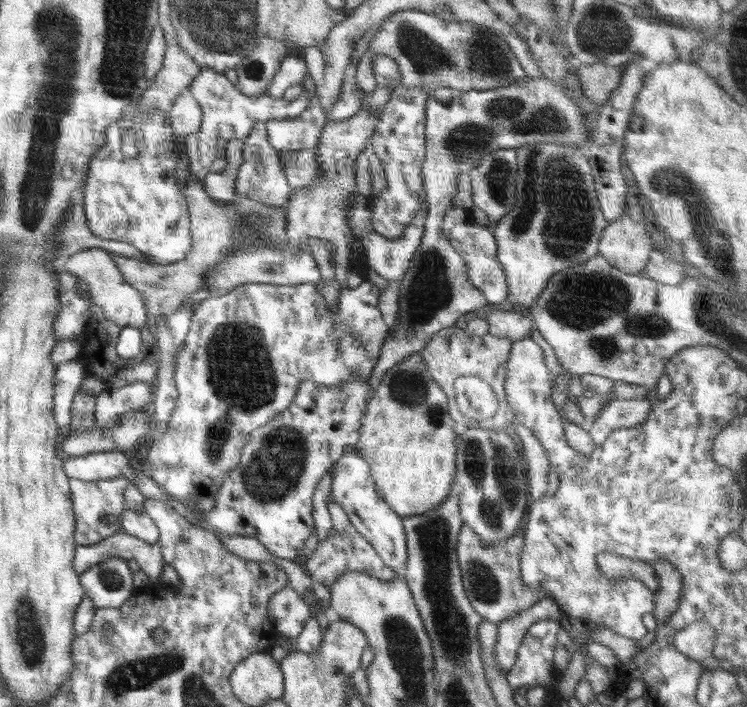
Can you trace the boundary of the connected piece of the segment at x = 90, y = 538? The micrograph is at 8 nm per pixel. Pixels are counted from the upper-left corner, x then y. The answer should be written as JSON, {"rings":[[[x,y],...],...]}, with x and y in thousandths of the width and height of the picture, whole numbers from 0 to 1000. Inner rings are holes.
{"rings":[[[153,675],[142,679],[115,682],[94,678],[95,709],[100,726],[99,764],[107,772],[129,769],[162,750],[161,734],[169,721],[166,694],[174,687],[169,675]]]}

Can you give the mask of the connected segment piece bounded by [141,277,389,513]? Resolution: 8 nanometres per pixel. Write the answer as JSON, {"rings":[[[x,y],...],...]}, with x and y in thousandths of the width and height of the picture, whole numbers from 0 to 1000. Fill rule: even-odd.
{"rings":[[[495,392],[493,396],[485,397],[477,407],[458,405],[451,393],[435,399],[428,395],[423,402],[411,399],[410,402],[396,403],[367,403],[353,400],[329,400],[311,410],[297,413],[289,419],[281,419],[277,423],[269,424],[262,434],[258,436],[256,447],[256,460],[250,474],[246,477],[244,489],[238,494],[234,504],[233,537],[238,554],[236,563],[236,576],[228,584],[225,593],[224,608],[217,618],[198,617],[189,629],[193,629],[198,636],[195,653],[201,653],[202,673],[212,687],[234,707],[242,707],[245,713],[252,713],[252,717],[262,721],[265,726],[278,726],[286,720],[289,703],[293,690],[301,679],[305,679],[305,668],[319,659],[324,636],[327,631],[336,622],[336,615],[340,608],[353,603],[368,591],[375,583],[380,581],[388,570],[394,567],[399,546],[408,537],[423,539],[439,549],[455,549],[466,540],[490,540],[497,529],[501,516],[507,505],[507,495],[511,492],[511,485],[517,481],[521,471],[521,461],[514,443],[506,436],[507,417],[510,414],[511,400]]]}

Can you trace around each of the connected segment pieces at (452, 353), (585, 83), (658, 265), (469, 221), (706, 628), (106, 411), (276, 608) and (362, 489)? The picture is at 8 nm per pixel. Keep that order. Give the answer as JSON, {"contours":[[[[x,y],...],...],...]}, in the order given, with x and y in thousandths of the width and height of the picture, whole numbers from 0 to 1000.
{"contours":[[[[610,458],[588,467],[573,482],[568,495],[564,496],[565,506],[572,518],[576,535],[581,536],[581,540],[597,557],[601,586],[606,594],[610,594],[608,586],[613,584],[612,571],[609,570],[609,537],[617,532],[640,532],[659,546],[659,552],[664,554],[667,569],[669,569],[667,583],[656,594],[648,594],[645,603],[648,605],[659,605],[659,608],[677,610],[681,600],[689,600],[688,580],[676,569],[675,554],[675,540],[679,526],[676,515],[679,515],[685,485],[681,478],[667,478],[665,475],[659,475],[656,471],[647,472],[645,475],[625,474],[622,467],[612,463]]],[[[798,88],[791,92],[774,89],[772,106],[783,134],[806,150],[822,130],[822,126],[831,117],[834,105],[830,95],[814,92],[810,88]]],[[[876,351],[865,372],[862,389],[890,403],[904,403],[914,397],[916,373],[894,365],[893,358],[886,358],[886,354]]],[[[602,293],[597,297],[590,322],[602,347],[622,368],[625,392],[632,403],[645,413],[653,429],[669,430],[677,424],[681,410],[673,376],[667,368],[665,345],[659,324],[640,317],[632,296],[617,293]]],[[[948,878],[925,880],[921,887],[908,893],[901,902],[905,922],[920,925],[925,932],[942,941],[942,948],[956,948],[967,938],[956,931],[957,891]]],[[[179,540],[158,552],[143,550],[129,560],[124,604],[146,604],[158,597],[161,588],[195,579],[201,574],[206,547],[193,540]]],[[[390,829],[361,844],[357,867],[363,887],[392,905],[404,894],[407,881],[418,873],[415,859]]],[[[462,629],[461,644],[448,653],[443,704],[459,720],[469,741],[473,741],[474,747],[501,774],[517,801],[525,805],[530,815],[535,815],[545,793],[539,733],[530,727],[502,694],[502,682],[497,672],[495,658],[489,652],[489,648],[477,641],[475,631]]]]}

